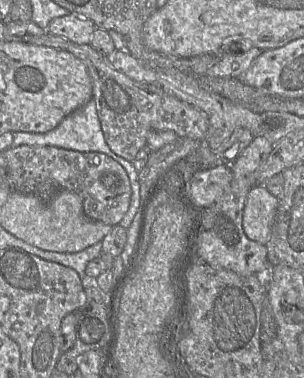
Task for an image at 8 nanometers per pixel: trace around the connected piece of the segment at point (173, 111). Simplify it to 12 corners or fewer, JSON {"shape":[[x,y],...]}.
{"shape":[[48,31],[85,64],[105,141],[130,162],[151,130],[203,141],[205,112]]}

